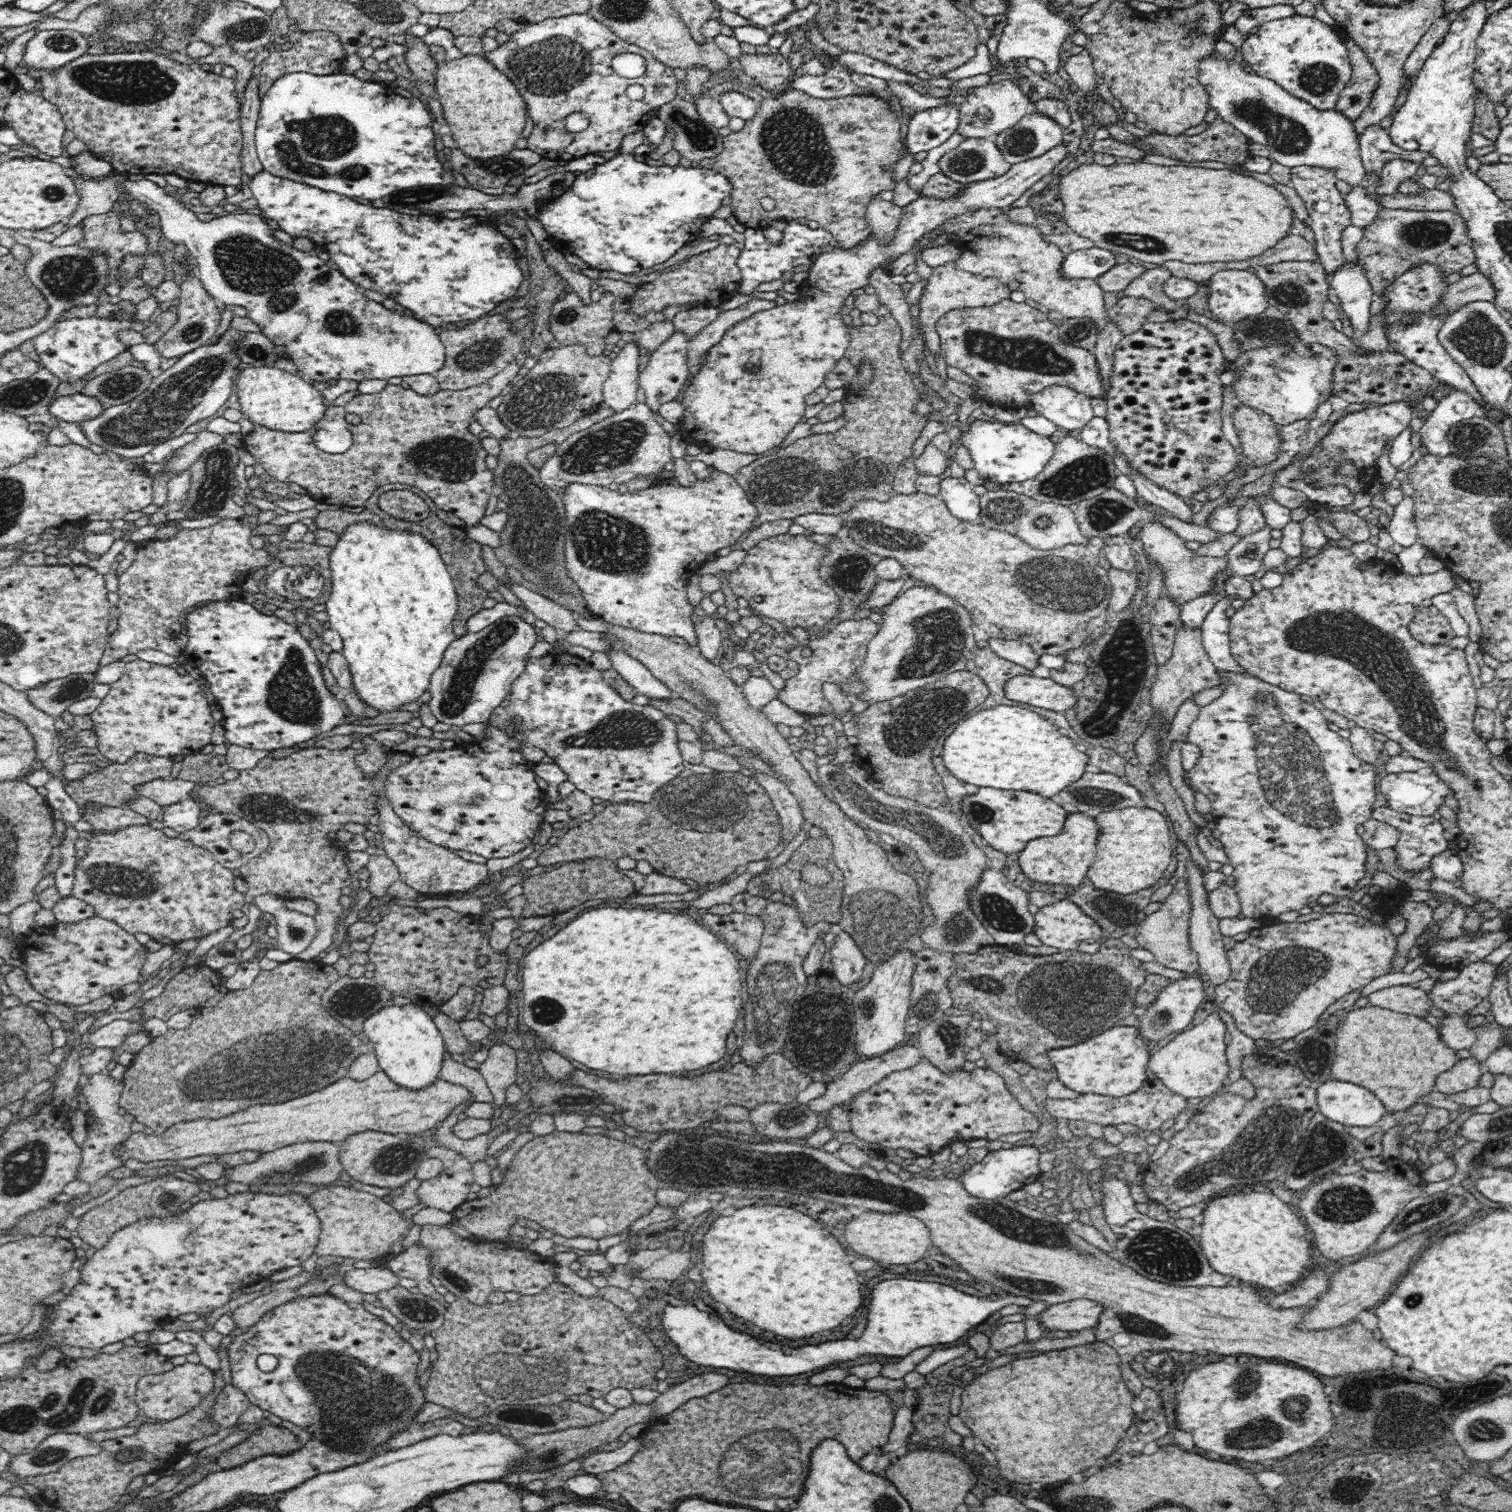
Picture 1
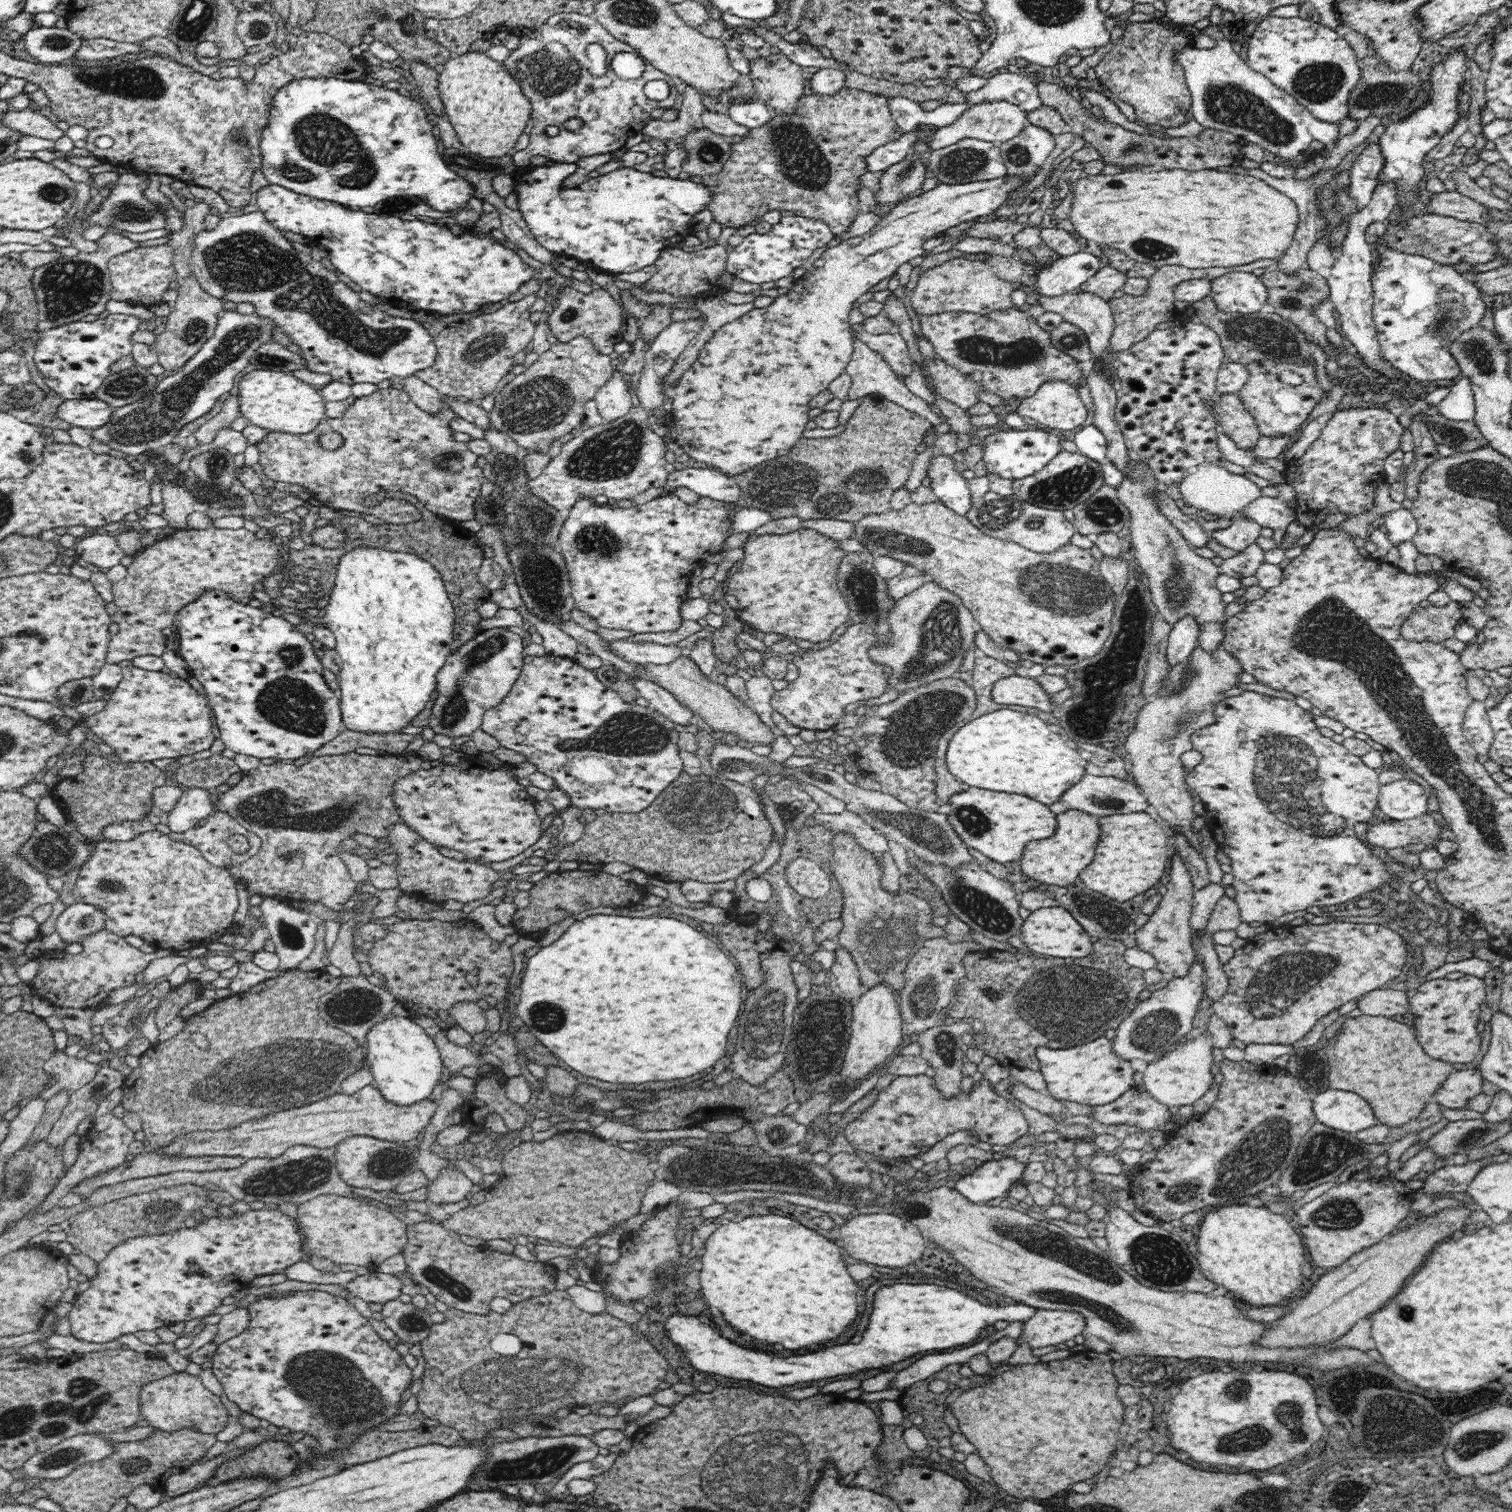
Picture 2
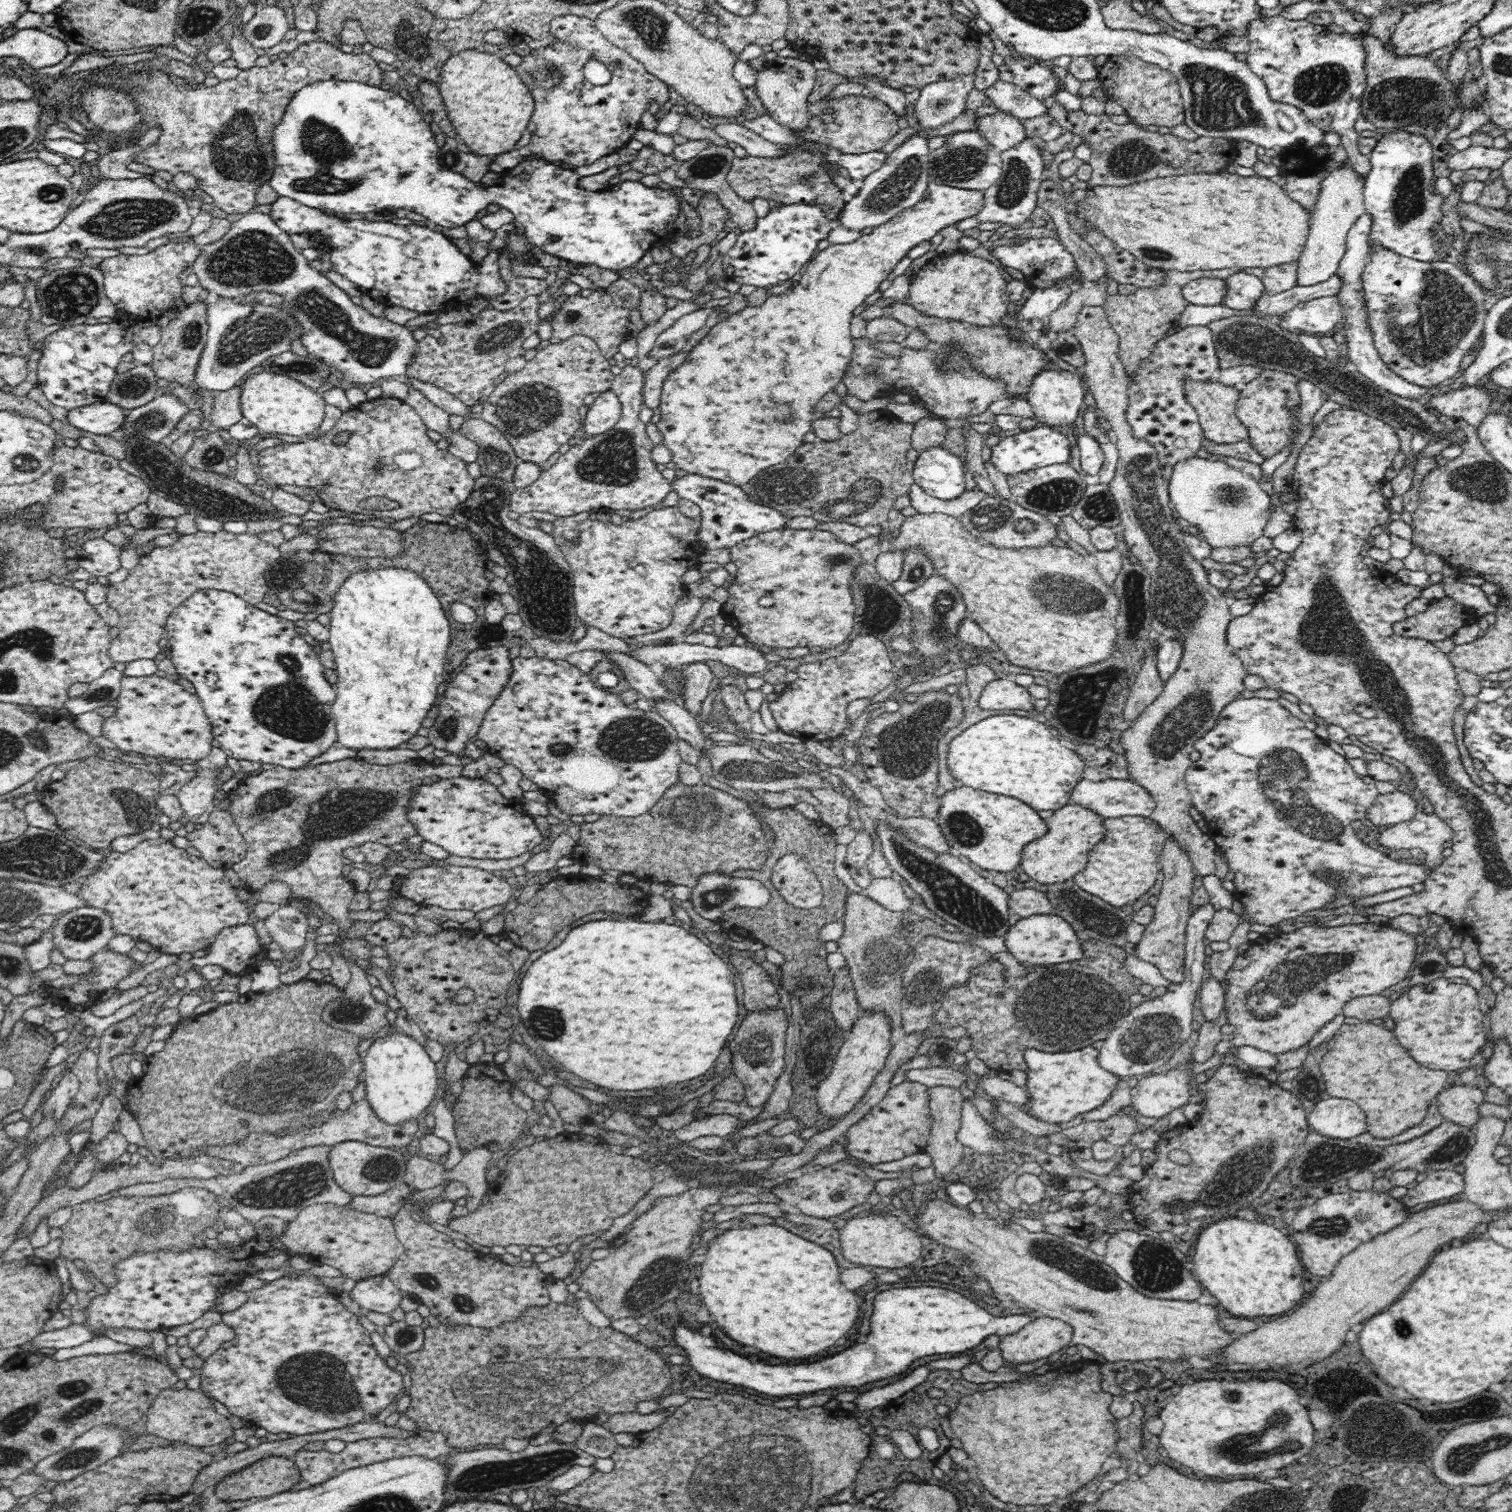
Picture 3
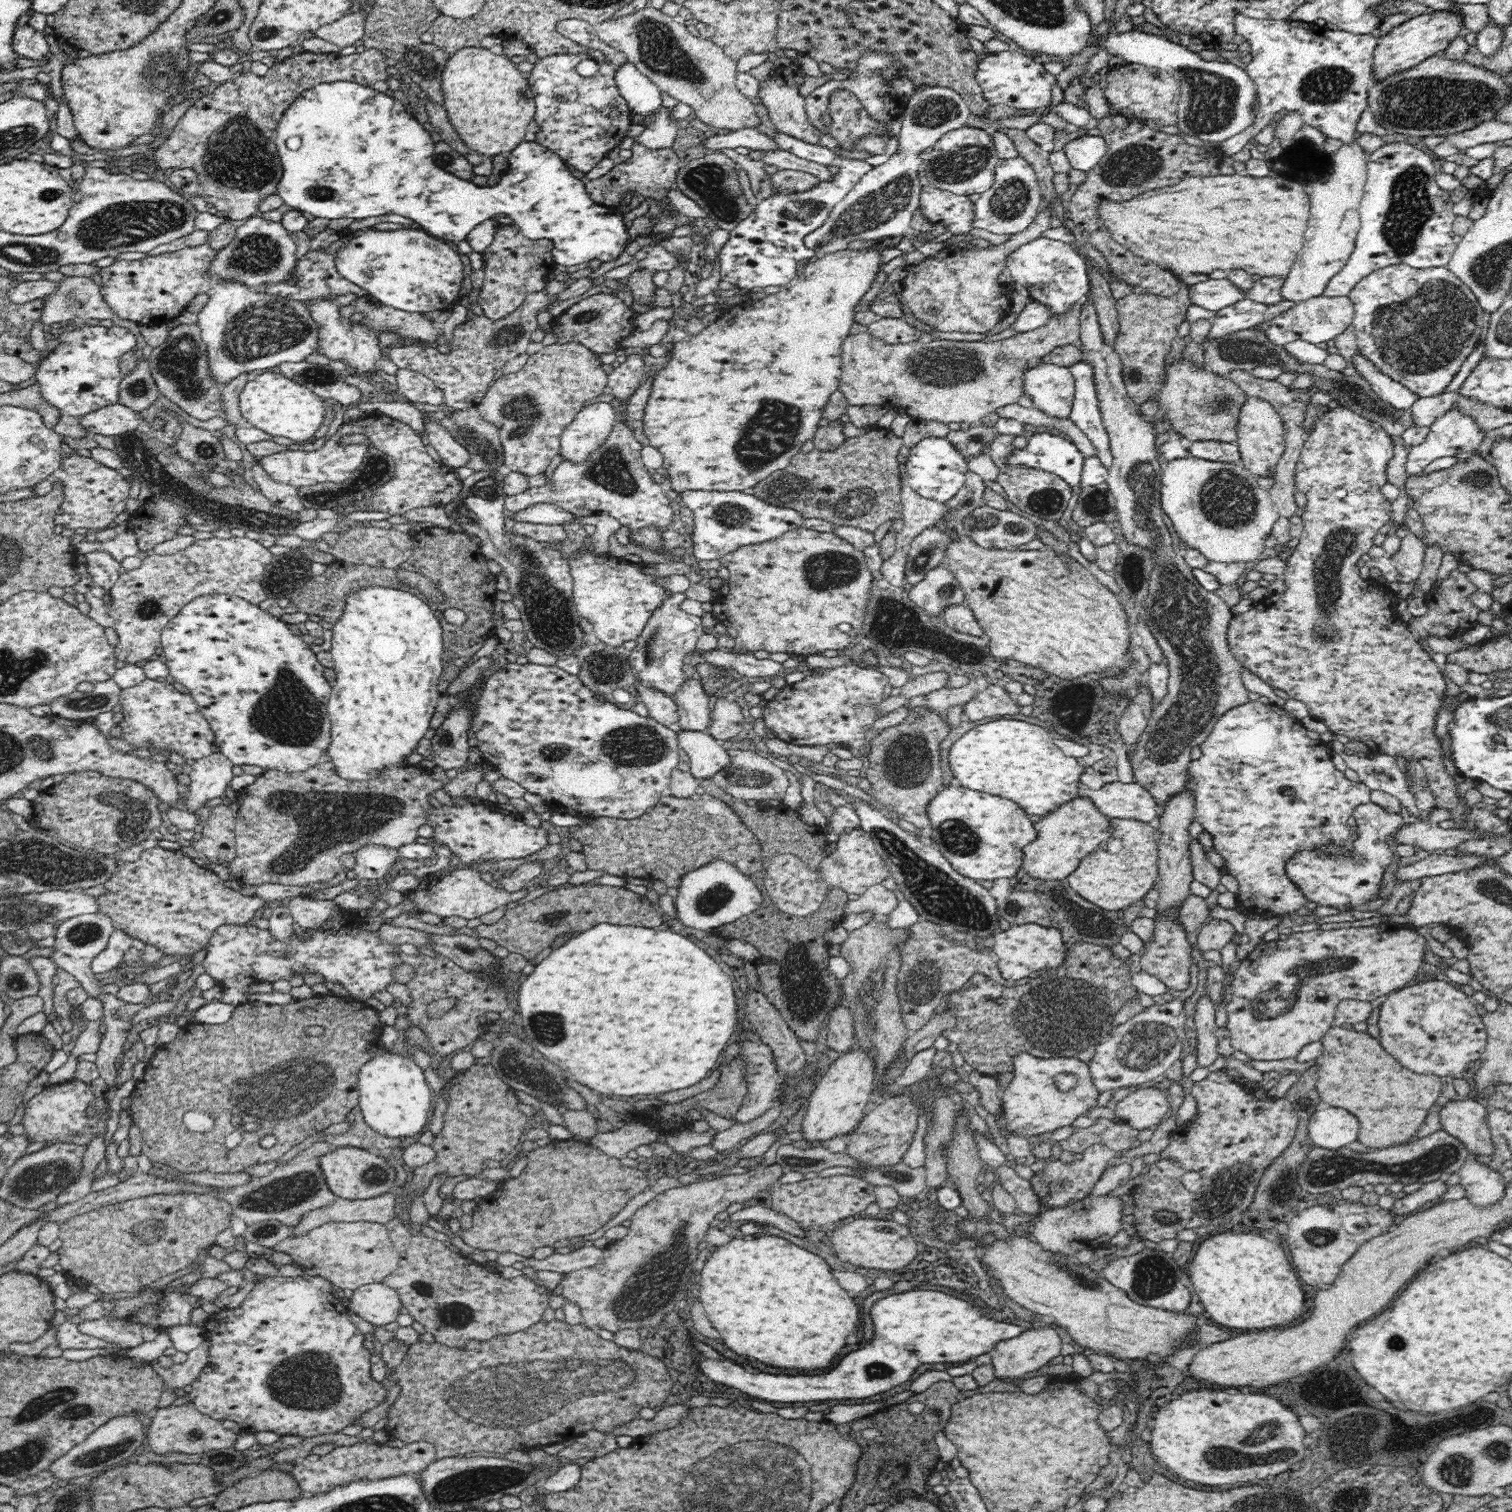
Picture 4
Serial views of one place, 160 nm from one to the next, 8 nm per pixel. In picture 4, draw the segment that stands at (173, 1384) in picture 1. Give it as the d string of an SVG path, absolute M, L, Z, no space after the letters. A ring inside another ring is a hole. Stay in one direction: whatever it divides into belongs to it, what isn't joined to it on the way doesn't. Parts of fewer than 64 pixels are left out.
M192 1401L181 1406L158 1409L150 1422L147 1439L148 1445L154 1454L165 1456L169 1452L198 1454L214 1449L234 1447L236 1434L224 1428L222 1422L198 1412Z

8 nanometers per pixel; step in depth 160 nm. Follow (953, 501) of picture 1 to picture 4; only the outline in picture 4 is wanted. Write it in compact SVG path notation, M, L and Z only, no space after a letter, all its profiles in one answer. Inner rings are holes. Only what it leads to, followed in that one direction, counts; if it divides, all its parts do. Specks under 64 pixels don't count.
M925 438L909 450L909 455L902 468L902 477L918 495L944 503L950 500L964 486L968 468L966 458L948 439Z

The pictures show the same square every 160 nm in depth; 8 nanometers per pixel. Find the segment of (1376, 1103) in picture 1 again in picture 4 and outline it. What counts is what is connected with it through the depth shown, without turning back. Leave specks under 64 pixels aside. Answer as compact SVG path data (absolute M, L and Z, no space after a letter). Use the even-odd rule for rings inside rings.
M1319 1107L1307 1127L1313 1144L1326 1150L1345 1147L1358 1136L1358 1120L1342 1108Z

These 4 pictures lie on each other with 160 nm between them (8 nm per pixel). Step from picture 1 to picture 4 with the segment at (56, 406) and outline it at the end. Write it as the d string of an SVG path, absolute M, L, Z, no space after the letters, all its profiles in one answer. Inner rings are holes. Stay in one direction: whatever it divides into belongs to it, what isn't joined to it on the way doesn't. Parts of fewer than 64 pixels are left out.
M122 403L105 406L85 414L81 419L82 426L91 434L118 436L144 428L144 418L139 412Z

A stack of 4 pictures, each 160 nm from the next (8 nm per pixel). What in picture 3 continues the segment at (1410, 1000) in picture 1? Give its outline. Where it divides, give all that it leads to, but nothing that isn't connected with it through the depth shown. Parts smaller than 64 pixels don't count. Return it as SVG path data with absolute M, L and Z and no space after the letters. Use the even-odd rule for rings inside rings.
M1382 995L1359 996L1348 1000L1342 1008L1344 1018L1357 1018L1361 1022L1380 1018L1387 1020L1392 998Z

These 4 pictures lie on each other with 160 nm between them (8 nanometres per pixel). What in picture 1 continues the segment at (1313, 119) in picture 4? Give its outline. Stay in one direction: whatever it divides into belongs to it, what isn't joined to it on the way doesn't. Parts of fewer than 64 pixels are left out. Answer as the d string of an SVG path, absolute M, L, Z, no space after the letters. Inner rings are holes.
M1297 14L1261 24L1254 34L1247 34L1242 54L1254 73L1273 80L1321 112L1337 109L1339 94L1350 82L1353 71L1339 32L1316 17ZM1370 126L1359 140L1359 156L1369 176L1379 174L1382 168L1392 160L1406 160L1421 164L1432 155L1424 151L1406 151L1394 146L1389 136L1389 129L1380 126ZM1354 185L1350 193L1342 196L1350 211L1352 225L1364 230L1376 222L1382 208L1370 188Z

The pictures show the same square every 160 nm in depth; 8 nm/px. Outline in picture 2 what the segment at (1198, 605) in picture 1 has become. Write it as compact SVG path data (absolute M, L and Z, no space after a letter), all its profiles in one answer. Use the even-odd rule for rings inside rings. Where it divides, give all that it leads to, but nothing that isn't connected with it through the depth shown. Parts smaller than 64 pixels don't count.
M1186 616L1178 624L1174 624L1166 650L1166 659L1170 670L1188 660L1197 646L1200 632L1199 625L1192 616Z

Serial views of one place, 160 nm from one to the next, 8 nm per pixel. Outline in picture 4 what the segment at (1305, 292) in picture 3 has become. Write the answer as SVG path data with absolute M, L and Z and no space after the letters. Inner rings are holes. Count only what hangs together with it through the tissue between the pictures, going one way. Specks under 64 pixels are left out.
M1386 144L1369 155L1367 182L1359 206L1360 228L1357 232L1355 248L1347 263L1330 279L1323 292L1328 297L1349 296L1350 291L1378 269L1406 264L1415 269L1446 267L1457 246L1457 235L1452 231L1452 222L1457 218L1452 213L1454 203L1447 191L1441 190L1434 182L1436 166L1428 154L1416 150L1410 144ZM1248 298L1235 302L1215 312L1211 319L1211 328L1208 330L1206 340L1202 342L1202 345L1205 348L1214 339L1219 339L1241 330L1252 329L1260 322L1272 320L1276 314L1288 310L1292 305L1294 305L1294 302L1284 299L1277 305L1260 304L1250 301Z

